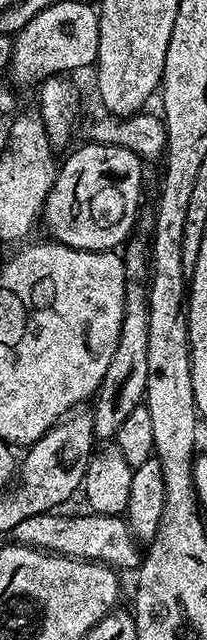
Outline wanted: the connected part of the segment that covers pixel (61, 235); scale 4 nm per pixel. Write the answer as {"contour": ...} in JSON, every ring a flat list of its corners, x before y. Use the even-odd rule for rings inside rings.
{"contour":[[85,143,69,158,60,162,57,178,45,200,43,225,49,228,48,236,60,245,72,249,86,249,103,253,124,246,134,232,141,205,141,166,143,161,134,151,121,146]]}

